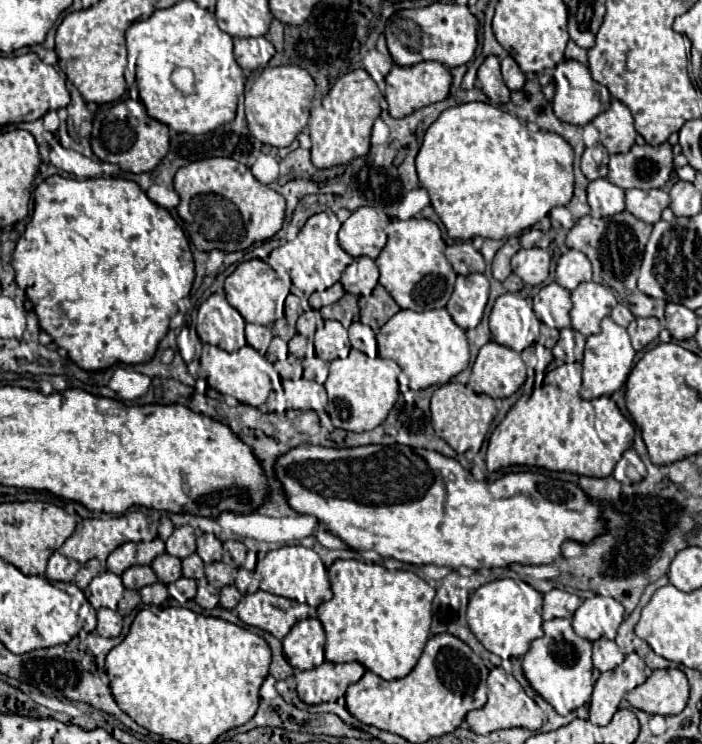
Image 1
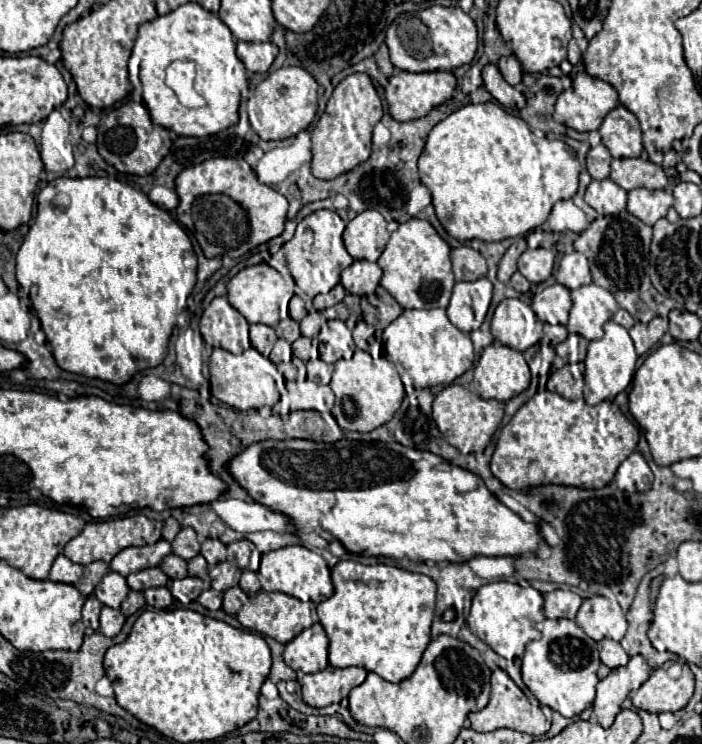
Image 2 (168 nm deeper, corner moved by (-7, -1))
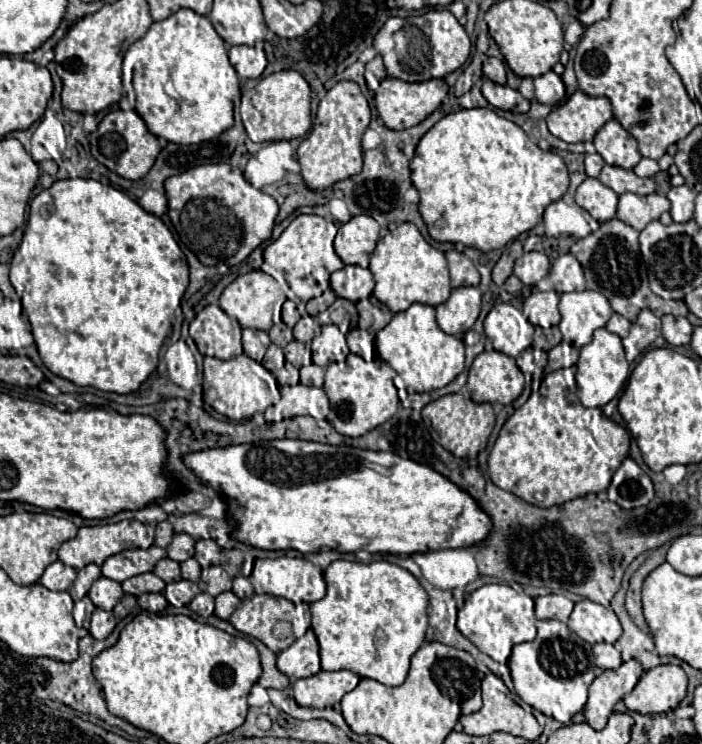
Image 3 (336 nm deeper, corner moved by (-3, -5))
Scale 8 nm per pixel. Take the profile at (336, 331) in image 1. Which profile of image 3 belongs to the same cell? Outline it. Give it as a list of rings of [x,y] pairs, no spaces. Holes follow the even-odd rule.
[[[325,325],[319,329],[311,343],[313,363],[325,367],[327,363],[344,360],[350,351],[346,335],[340,332],[336,325]],[[329,339],[329,341],[325,341]]]

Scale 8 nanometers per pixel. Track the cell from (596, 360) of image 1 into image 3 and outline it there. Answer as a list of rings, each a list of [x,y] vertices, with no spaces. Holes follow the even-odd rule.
[[[597,329],[593,335],[593,341],[581,349],[581,357],[577,361],[577,397],[585,407],[603,407],[607,405],[613,397],[621,393],[625,387],[625,381],[629,377],[629,363],[625,359],[625,351],[621,345],[621,337],[607,329]]]

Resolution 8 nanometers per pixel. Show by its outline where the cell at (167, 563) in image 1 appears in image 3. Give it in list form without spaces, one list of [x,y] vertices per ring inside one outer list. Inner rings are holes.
[[[169,557],[161,559],[161,561],[155,565],[153,573],[157,573],[165,583],[169,583],[169,581],[179,581],[179,579],[181,579],[179,563],[173,561],[173,559],[169,559]]]

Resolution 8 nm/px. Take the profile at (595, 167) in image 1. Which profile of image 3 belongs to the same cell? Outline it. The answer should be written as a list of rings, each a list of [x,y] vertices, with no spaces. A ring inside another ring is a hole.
[[[593,153],[593,155],[585,155],[585,171],[589,177],[599,177],[601,169],[603,169],[605,161],[599,153]]]

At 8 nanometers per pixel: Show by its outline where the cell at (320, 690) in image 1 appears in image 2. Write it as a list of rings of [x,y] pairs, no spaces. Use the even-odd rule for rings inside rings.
[[[325,667],[323,671],[301,675],[301,691],[303,701],[311,707],[325,707],[331,703],[341,703],[349,695],[349,691],[357,685],[361,685],[367,677],[367,671],[363,667]]]

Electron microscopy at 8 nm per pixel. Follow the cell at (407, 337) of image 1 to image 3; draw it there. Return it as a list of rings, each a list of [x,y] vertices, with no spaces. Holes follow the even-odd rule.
[[[415,303],[409,309],[395,313],[391,323],[375,337],[375,348],[405,381],[409,391],[433,391],[451,383],[465,367],[465,345],[461,339],[447,335],[439,329],[435,319],[435,307]]]

